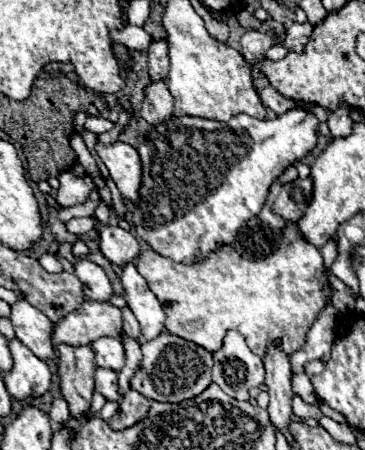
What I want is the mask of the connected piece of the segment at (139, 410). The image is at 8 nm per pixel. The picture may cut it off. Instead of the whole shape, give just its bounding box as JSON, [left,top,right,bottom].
[108,390,150,430]

